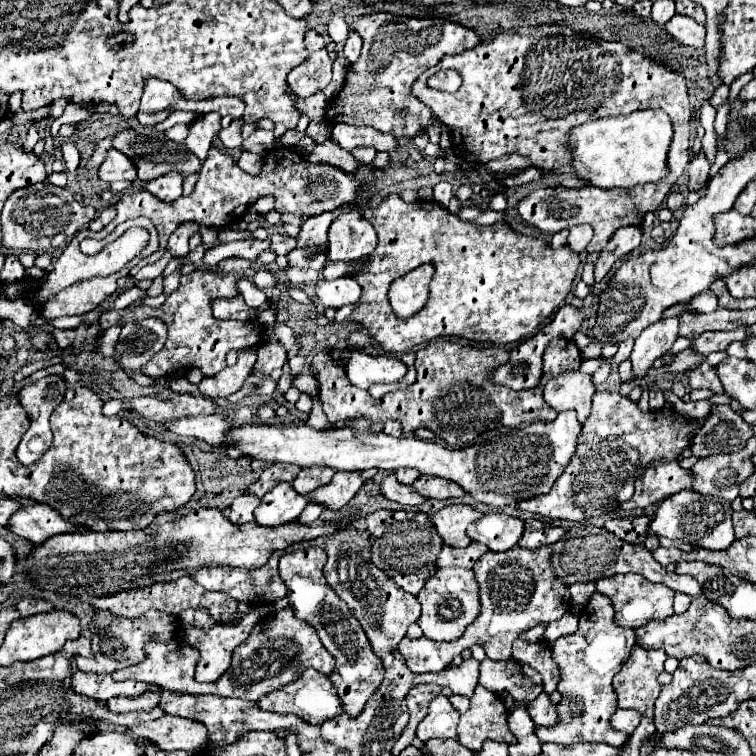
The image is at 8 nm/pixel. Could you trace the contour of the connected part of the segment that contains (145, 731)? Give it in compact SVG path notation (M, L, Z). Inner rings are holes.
M164 713L156 721L146 721L142 725L134 725L136 731L130 731L136 739L150 739L162 751L190 751L198 753L208 745L208 733L202 723L194 723L192 719L176 717Z

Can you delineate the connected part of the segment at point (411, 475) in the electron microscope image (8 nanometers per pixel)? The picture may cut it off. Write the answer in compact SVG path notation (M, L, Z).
M398 469L396 471L396 479L404 485L412 485L418 477L420 477L420 471L414 471L414 469Z

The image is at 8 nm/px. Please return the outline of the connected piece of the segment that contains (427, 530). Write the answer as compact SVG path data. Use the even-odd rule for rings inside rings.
M378 509L366 515L366 527L372 535L372 561L404 591L418 595L426 579L436 571L436 555L442 549L430 517L420 511L386 511Z

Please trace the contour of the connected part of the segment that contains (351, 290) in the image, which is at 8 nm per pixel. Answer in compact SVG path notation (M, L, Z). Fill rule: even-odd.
M342 277L342 279L334 279L334 281L326 281L322 279L316 285L316 297L322 303L322 307L342 307L342 305L352 305L360 299L360 285L356 283L356 279L350 277Z

